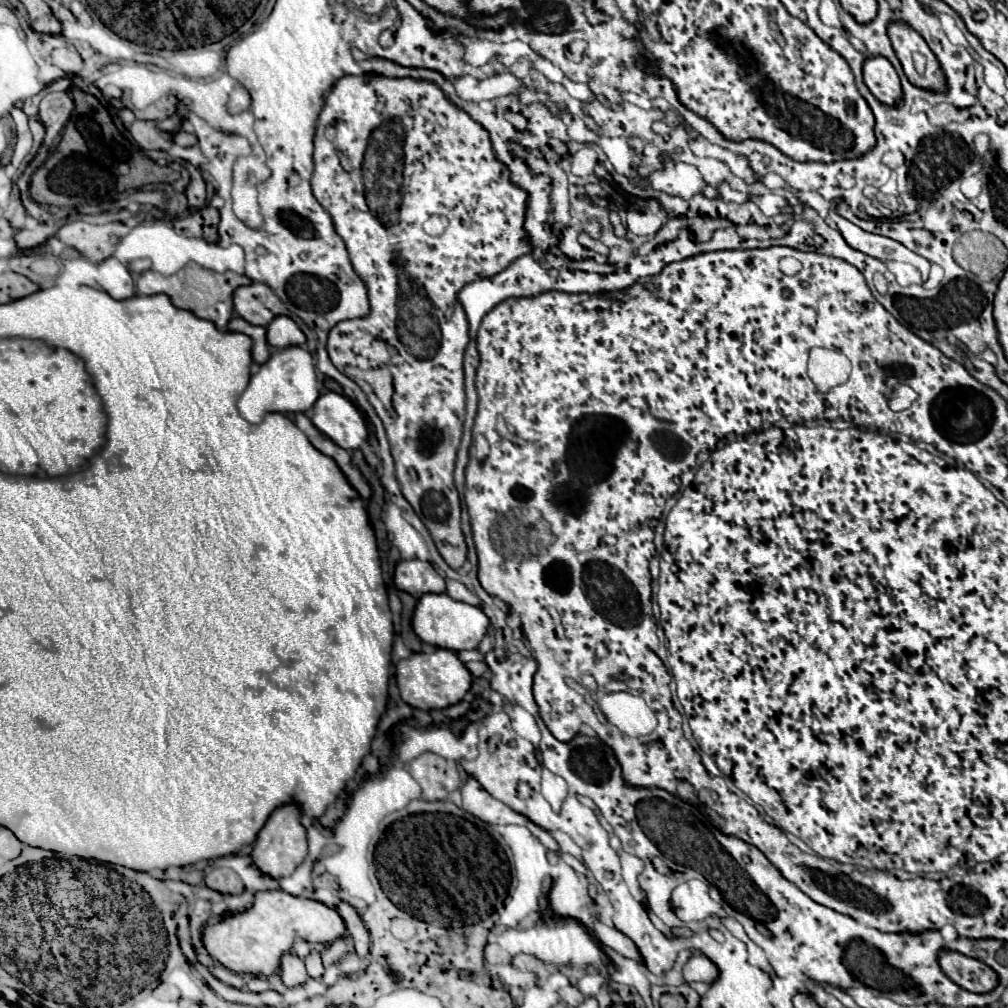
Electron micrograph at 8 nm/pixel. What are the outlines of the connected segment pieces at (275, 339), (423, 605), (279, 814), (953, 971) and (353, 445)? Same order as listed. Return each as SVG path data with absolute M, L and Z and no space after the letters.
M276 317L276 321L272 321L268 325L268 345L276 347L276 349L286 349L292 345L304 345L306 337L300 331L300 327L290 319L290 317Z
M446 593L422 595L416 605L414 617L412 617L412 627L424 643L430 643L434 647L444 647L450 651L476 649L478 643L482 641L482 637L486 635L488 625L490 625L490 621L482 609L468 605L464 601L454 601Z
M286 803L278 807L270 815L266 825L260 829L252 851L254 865L270 877L288 877L304 861L306 855L308 855L308 839L306 827L302 825L302 807L298 803Z
M944 951L940 955L940 967L956 985L972 993L990 993L1000 983L992 967L954 951Z
M332 391L324 393L312 407L312 423L346 451L358 449L368 433L360 409L350 399Z

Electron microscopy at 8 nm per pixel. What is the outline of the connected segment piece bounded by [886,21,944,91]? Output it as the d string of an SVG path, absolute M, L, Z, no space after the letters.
M890 21L886 29L908 81L916 87L942 91L944 75L924 37L904 21Z

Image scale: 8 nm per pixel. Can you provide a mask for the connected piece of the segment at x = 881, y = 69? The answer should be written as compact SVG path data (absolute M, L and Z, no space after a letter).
M878 55L878 57L868 57L864 61L864 83L868 85L868 89L872 91L872 95L886 103L886 105L894 105L900 95L902 95L902 89L900 89L900 79L898 79L898 73L896 69L892 67L892 63Z

